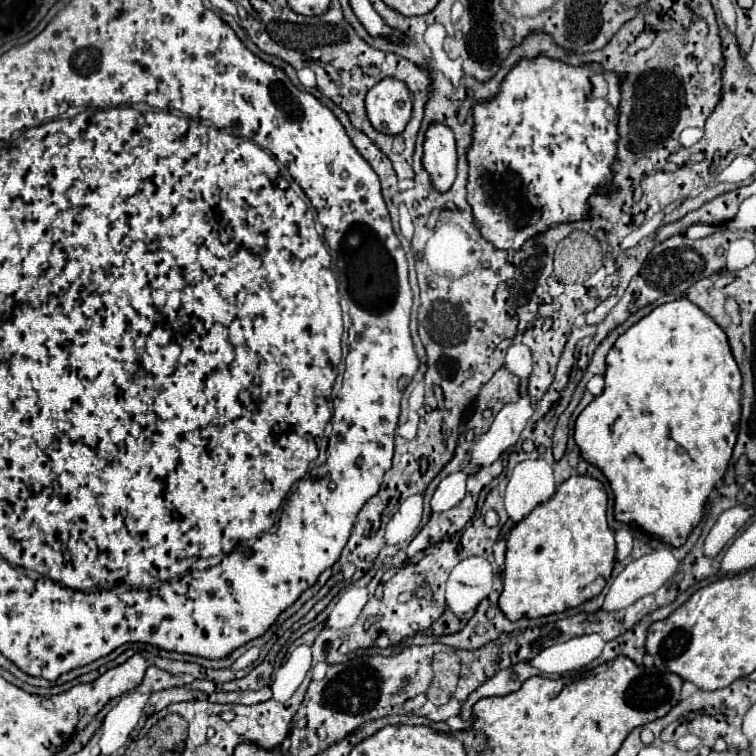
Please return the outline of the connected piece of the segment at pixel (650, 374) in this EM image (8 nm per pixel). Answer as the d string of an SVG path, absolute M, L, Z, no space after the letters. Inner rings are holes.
M679 298L667 304L657 306L651 314L647 314L645 318L641 318L637 324L633 324L623 336L617 338L617 342L613 344L613 348L609 350L607 356L607 372L605 372L605 390L601 396L597 396L575 420L575 442L581 450L583 460L587 460L589 464L597 466L605 478L609 480L613 494L615 494L615 520L623 522L623 524L637 524L641 526L645 532L653 534L657 540L661 540L663 544L669 544L673 548L679 548L685 544L687 536L691 534L691 530L701 522L703 518L703 510L705 510L705 502L709 492L715 488L715 484L723 478L729 460L731 460L731 452L735 446L735 438L737 438L737 430L739 430L739 420L741 416L741 386L742 376L737 362L731 354L729 342L727 342L727 334L701 310L697 308L693 302L689 302L687 298Z

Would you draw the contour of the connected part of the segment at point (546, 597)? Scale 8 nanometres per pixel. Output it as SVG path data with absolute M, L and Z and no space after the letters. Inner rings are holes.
M571 476L509 534L499 608L509 620L539 618L595 598L615 564L615 536L607 526L607 494L591 476Z

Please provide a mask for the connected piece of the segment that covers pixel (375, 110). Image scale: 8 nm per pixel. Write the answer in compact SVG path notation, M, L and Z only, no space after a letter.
M383 78L367 94L367 116L383 134L401 134L411 118L411 90L399 78Z

